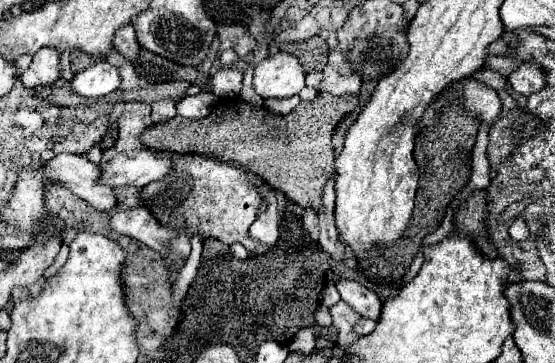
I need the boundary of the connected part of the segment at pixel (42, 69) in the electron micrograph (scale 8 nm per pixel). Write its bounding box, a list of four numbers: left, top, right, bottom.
[20,48,60,88]

